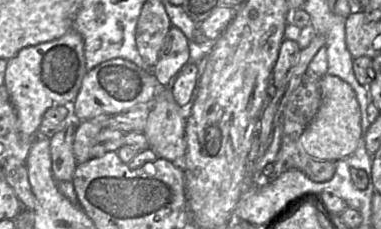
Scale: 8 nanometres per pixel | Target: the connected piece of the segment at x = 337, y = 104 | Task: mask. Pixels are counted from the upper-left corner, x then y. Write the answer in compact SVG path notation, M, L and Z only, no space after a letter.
M321 76L320 107L299 138L304 151L316 160L338 161L355 152L361 138L361 111L353 88L337 76Z

